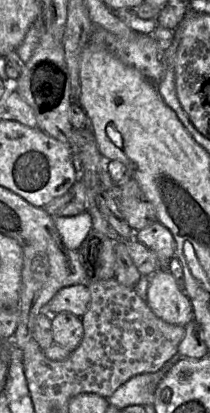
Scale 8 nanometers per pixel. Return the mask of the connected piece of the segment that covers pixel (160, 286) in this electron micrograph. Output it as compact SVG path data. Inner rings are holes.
M160 269L150 277L147 304L163 321L185 326L194 320L193 310L186 293L179 289L168 269Z

